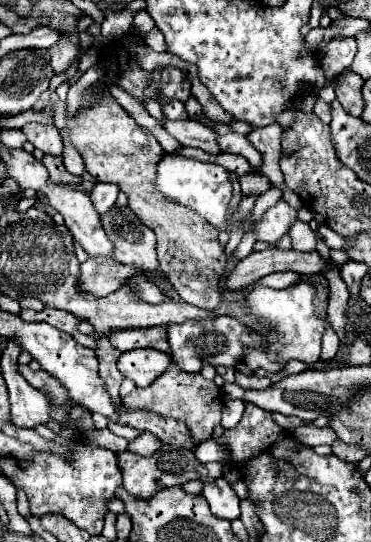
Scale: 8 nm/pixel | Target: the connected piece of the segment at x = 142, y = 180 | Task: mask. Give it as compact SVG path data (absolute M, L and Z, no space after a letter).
M94 85L82 93L82 101L90 101L90 105L78 107L72 117L68 117L66 103L60 99L56 101L52 123L60 137L70 139L84 159L86 171L94 179L114 183L128 195L128 207L132 213L136 213L136 217L156 233L160 271L174 285L180 298L188 304L214 311L220 301L218 279L226 273L226 255L218 243L218 231L196 211L168 201L154 189L156 163L164 149L148 129L136 125L112 95L96 91Z

